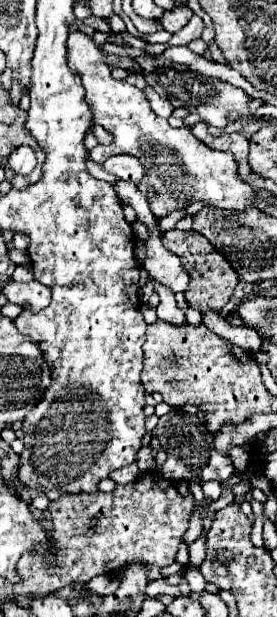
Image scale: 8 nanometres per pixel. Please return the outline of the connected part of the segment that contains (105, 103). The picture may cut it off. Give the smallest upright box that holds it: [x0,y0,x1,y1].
[67,26,255,220]

